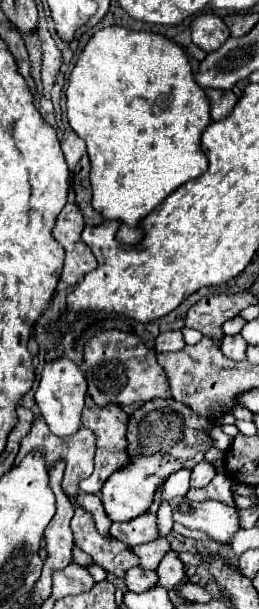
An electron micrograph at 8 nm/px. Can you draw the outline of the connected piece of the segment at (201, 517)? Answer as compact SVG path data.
M186 496L174 498L172 502L174 520L190 530L200 530L208 534L222 546L230 546L234 534L242 528L240 512L236 506L228 506L220 500L190 502Z

